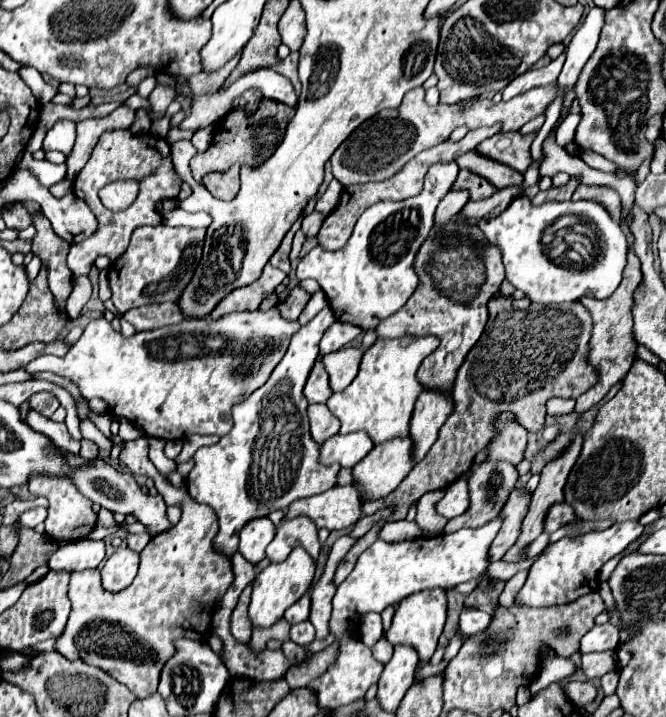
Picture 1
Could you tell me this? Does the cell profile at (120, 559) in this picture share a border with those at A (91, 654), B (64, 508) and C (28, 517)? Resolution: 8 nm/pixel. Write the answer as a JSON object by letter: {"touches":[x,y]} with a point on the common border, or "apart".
{"A":{"touches":[126,586]},"B":"apart","C":"apart"}

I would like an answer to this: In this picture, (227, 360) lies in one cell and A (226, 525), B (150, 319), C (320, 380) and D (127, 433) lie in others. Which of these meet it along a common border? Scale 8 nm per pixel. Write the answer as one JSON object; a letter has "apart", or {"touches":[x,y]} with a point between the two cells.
{"A":{"touches":[260,386]},"B":{"touches":[160,327]},"C":"apart","D":{"touches":[138,426]}}

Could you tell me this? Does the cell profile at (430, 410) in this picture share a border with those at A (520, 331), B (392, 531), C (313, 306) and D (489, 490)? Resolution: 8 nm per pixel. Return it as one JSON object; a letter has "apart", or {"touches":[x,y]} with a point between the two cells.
{"A":{"touches":[441,427]},"B":"apart","C":"apart","D":"apart"}

